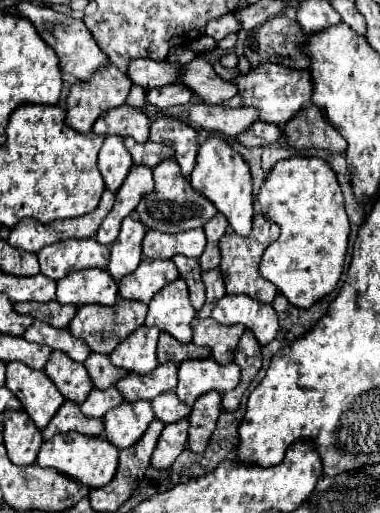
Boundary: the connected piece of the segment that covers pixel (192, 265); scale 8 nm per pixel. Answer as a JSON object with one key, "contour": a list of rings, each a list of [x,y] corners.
{"contour":[[[174,255],[172,261],[176,263],[178,271],[180,271],[180,277],[188,283],[188,289],[190,289],[190,301],[192,301],[192,307],[196,311],[202,309],[204,301],[206,301],[206,295],[204,295],[204,283],[202,283],[202,269],[200,269],[200,261],[198,259],[192,259],[192,257],[184,257],[184,255]]]}

